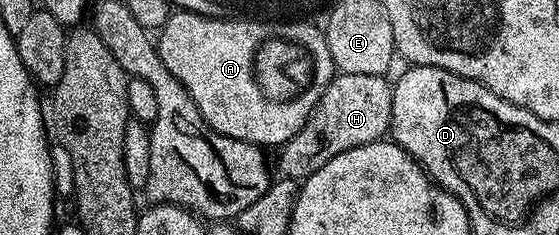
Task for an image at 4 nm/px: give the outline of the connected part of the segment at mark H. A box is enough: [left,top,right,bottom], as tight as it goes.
[275,73,393,180]

